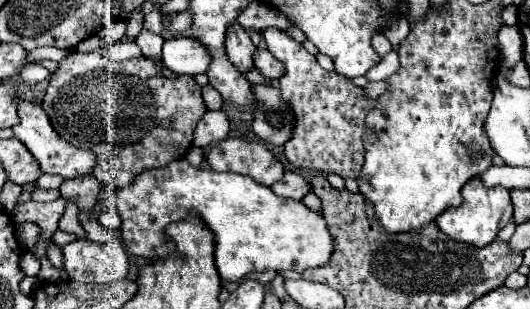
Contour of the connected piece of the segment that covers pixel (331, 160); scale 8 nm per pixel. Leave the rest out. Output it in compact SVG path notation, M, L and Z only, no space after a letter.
M266 28L262 36L268 50L286 68L286 74L280 78L280 92L296 116L294 136L284 144L288 162L296 168L306 168L322 174L334 172L342 178L358 178L364 162L364 118L376 102L366 100L362 96L362 88L352 84L350 78L324 70L316 58L284 30Z

